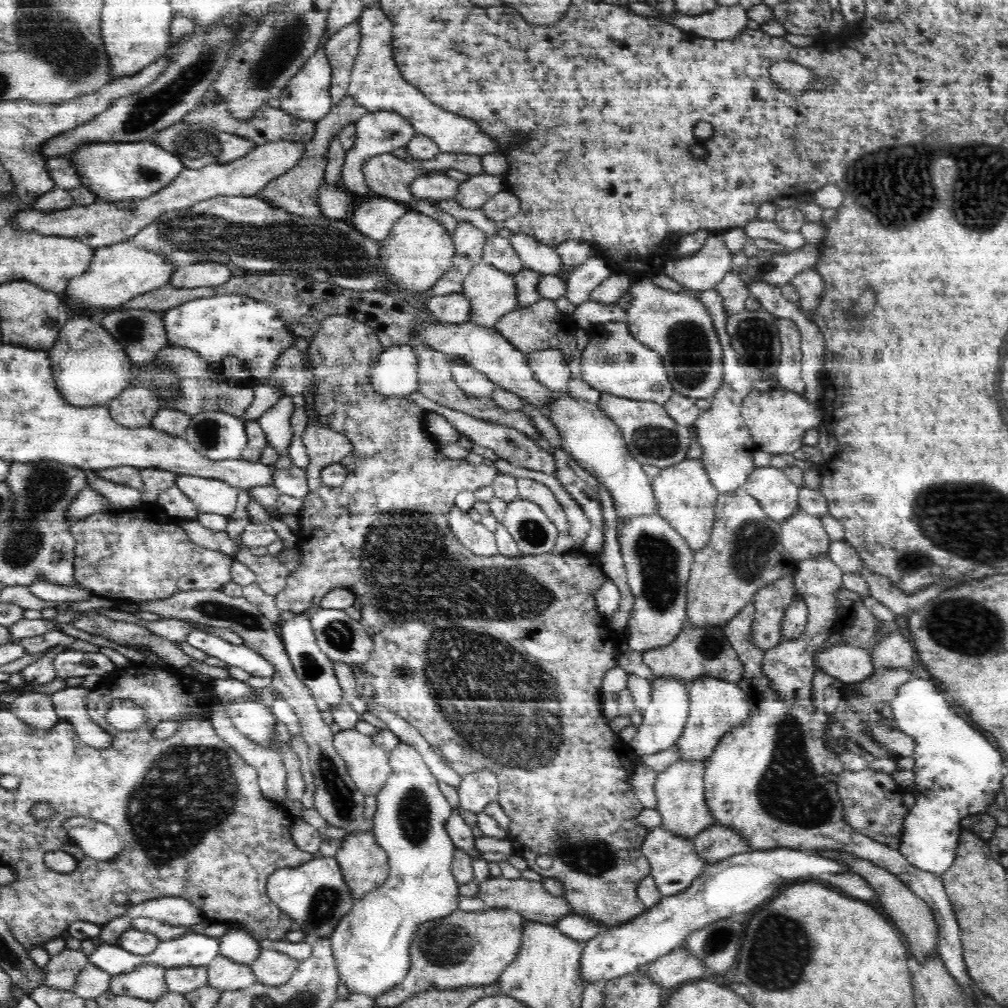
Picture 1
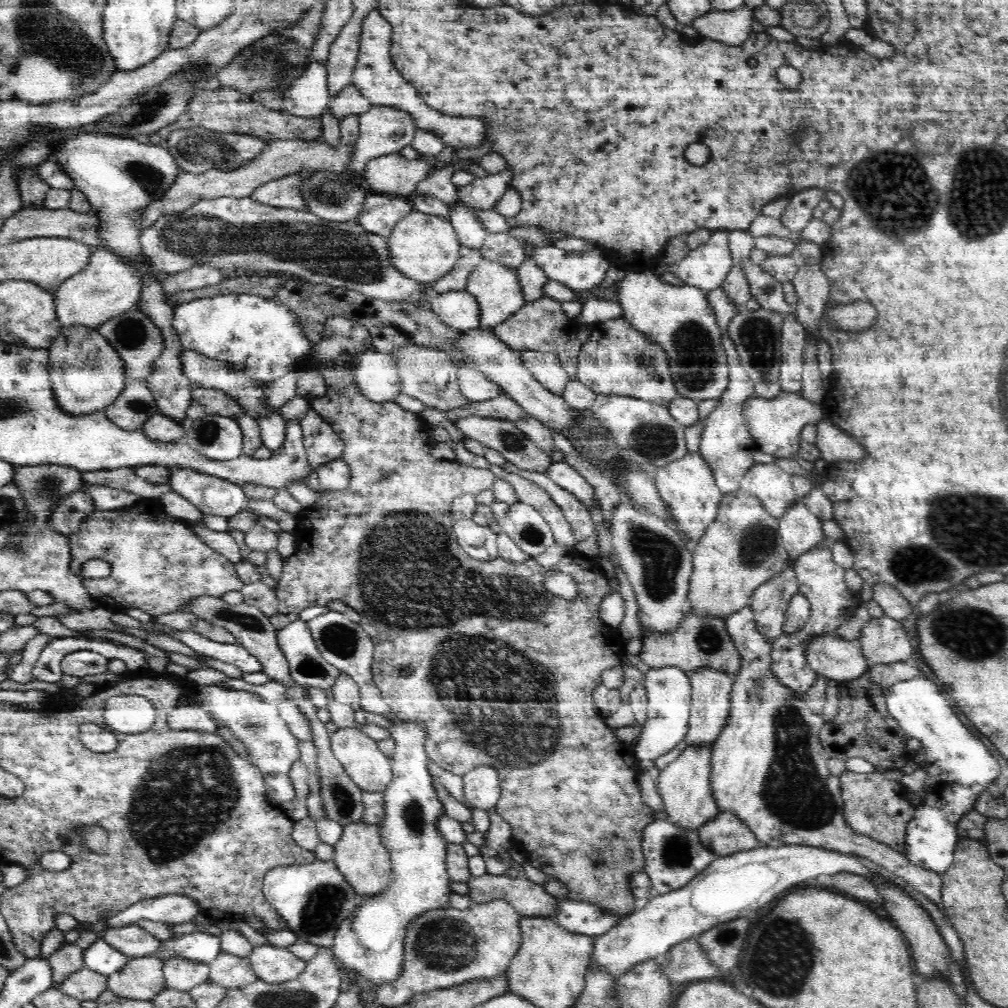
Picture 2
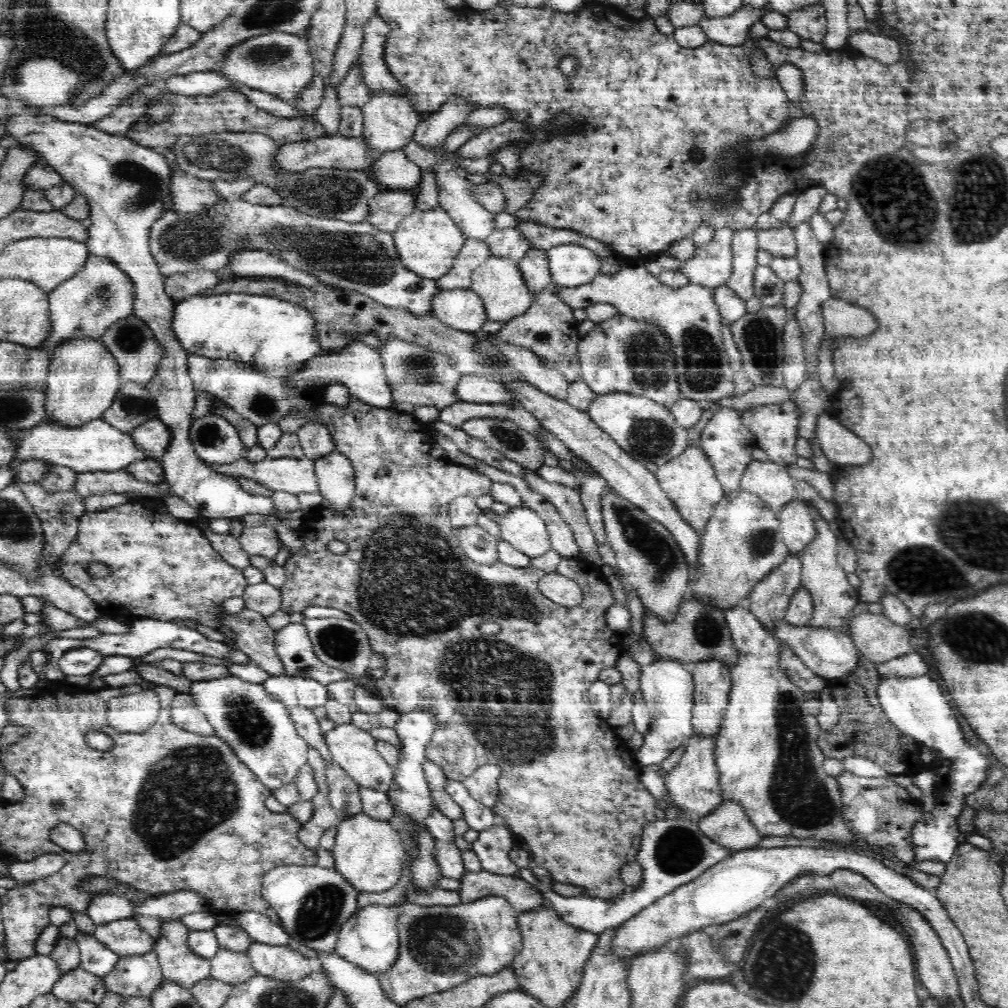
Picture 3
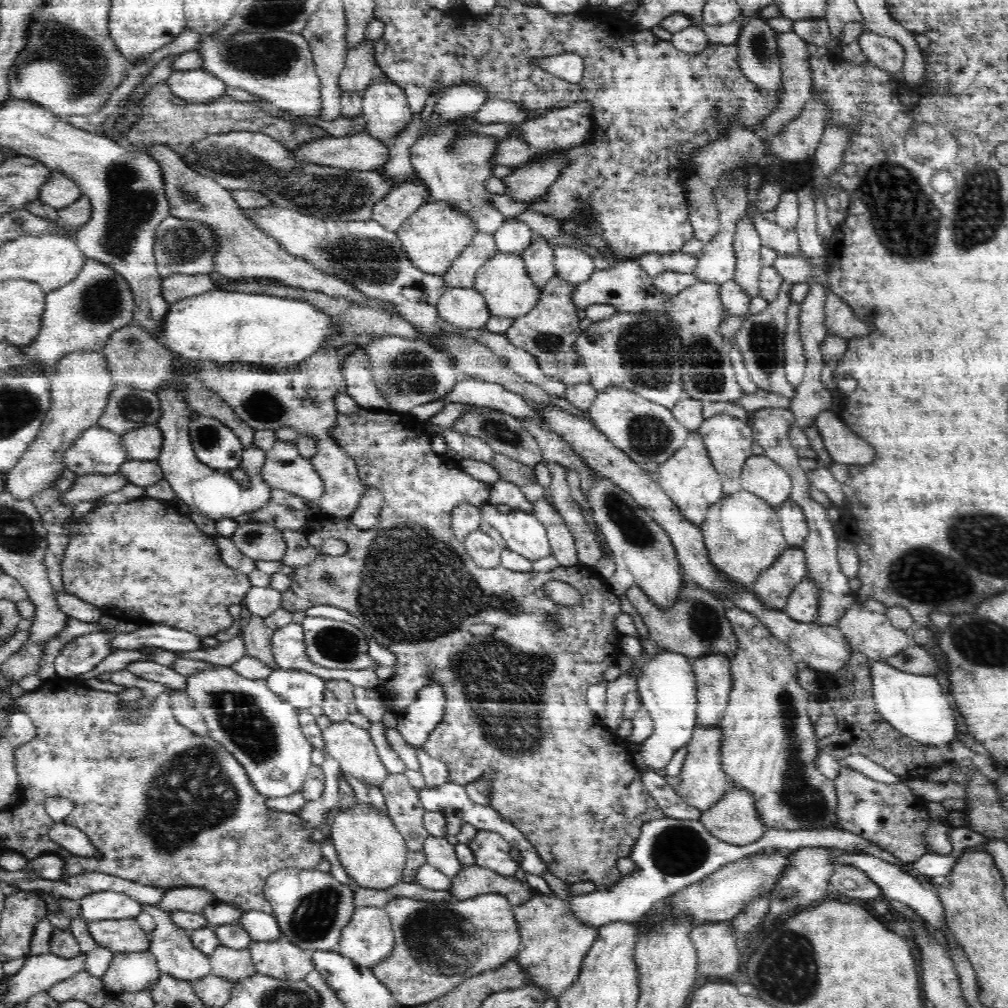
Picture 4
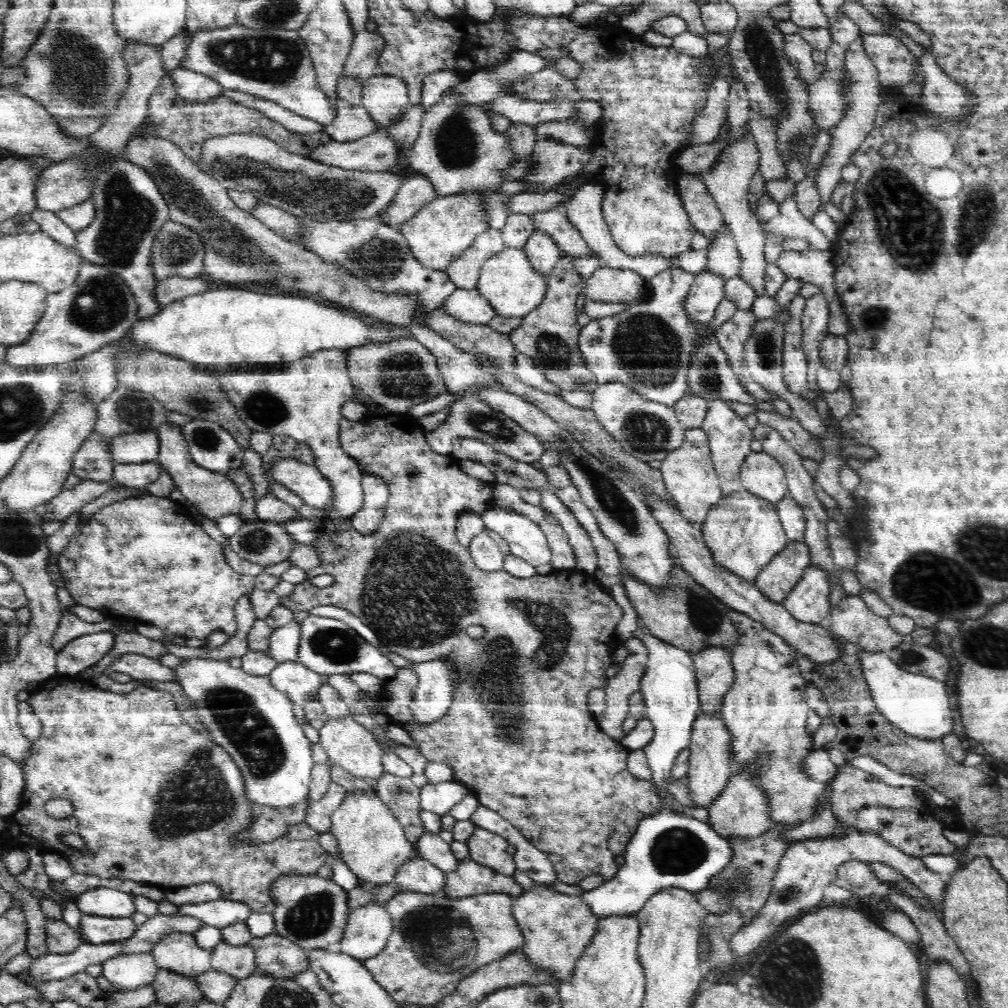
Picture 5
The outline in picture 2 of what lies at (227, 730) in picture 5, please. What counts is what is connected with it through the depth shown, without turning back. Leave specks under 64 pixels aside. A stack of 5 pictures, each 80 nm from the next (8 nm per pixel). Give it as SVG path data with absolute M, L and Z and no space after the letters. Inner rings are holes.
M217 684L193 686L190 693L211 714L217 724L223 724L235 738L238 738L244 745L239 746L241 754L263 776L288 775L294 762L300 761L299 745L302 742L290 733L290 727L280 717L280 711L275 704L262 700L262 697L254 692L239 692Z

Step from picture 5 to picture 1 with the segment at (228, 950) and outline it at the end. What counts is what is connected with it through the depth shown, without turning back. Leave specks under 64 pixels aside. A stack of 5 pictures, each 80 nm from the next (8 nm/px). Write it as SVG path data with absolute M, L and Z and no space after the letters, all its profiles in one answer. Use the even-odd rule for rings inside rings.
M218 955L207 966L207 985L224 991L245 989L257 983L250 965Z

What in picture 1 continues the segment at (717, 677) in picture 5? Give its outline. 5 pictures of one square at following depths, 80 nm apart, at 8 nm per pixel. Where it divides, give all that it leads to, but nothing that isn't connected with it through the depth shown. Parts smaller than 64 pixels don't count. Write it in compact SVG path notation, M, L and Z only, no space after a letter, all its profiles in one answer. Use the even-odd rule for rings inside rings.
M704 676L685 684L688 691L689 715L682 736L676 744L679 749L678 759L704 761L712 756L722 736L734 727L740 726L750 716L747 695L734 682Z

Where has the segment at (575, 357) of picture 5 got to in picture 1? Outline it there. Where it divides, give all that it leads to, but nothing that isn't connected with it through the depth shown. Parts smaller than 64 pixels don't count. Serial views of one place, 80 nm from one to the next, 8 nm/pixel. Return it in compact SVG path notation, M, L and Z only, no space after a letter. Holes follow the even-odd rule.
M544 297L530 306L519 307L505 314L495 324L494 329L524 354L555 348L565 356L565 360L569 361L572 354L576 352L576 337L556 338L560 332L564 332L562 330L562 313L558 311L553 300Z

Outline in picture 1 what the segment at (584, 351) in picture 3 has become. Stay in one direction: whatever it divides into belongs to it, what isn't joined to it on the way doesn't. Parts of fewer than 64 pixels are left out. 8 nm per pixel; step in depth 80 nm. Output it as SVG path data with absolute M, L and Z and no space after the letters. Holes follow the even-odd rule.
M605 322L598 328L589 329L589 341L581 353L580 374L582 380L602 393L612 394L618 397L631 398L656 402L664 405L674 394L672 383L668 380L666 367L662 363L662 357L652 348L638 341L626 322Z

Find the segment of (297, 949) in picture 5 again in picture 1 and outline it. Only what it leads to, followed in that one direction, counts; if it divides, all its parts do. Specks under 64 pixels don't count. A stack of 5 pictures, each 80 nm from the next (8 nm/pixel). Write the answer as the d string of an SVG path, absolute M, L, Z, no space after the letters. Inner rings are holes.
M262 949L251 962L250 968L254 971L257 982L268 986L280 986L290 980L298 964L298 960L283 952Z

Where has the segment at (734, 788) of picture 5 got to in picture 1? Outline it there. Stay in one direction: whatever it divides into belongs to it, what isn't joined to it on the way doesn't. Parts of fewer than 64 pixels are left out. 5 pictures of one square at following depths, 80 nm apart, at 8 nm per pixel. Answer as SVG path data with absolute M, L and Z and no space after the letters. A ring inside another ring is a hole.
M716 822L702 829L692 841L698 857L702 857L706 864L750 852L750 843L736 829Z

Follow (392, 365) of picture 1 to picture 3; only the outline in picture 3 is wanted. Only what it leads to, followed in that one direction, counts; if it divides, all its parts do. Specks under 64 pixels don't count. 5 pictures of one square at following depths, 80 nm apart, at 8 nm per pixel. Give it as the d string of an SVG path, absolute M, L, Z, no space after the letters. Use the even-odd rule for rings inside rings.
M352 343L339 353L318 354L310 358L302 366L301 370L288 375L288 383L294 389L304 386L308 381L312 381L312 384L314 382L342 384L348 388L351 396L376 408L391 407L391 403L393 402L391 388L385 379L380 355L376 349L362 343Z

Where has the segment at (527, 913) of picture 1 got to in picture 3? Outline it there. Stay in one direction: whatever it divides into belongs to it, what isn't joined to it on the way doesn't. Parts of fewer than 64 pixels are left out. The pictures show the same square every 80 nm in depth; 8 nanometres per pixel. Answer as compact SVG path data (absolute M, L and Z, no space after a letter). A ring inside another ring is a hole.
M484 869L476 872L467 870L459 882L460 890L457 892L464 903L497 896L505 898L517 911L532 910L546 903L538 889L512 875L494 874Z

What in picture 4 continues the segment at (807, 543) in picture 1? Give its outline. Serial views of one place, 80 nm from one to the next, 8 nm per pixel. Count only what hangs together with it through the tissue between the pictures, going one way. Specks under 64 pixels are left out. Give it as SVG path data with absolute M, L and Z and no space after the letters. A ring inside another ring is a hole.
M790 498L775 507L781 531L790 547L802 546L808 536L808 525L803 510Z

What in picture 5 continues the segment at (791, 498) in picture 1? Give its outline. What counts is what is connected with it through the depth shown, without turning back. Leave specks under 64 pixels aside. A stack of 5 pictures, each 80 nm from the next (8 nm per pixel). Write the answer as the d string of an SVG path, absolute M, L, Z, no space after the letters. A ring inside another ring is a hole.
M752 451L742 463L740 472L744 489L776 503L788 495L784 467L764 451Z

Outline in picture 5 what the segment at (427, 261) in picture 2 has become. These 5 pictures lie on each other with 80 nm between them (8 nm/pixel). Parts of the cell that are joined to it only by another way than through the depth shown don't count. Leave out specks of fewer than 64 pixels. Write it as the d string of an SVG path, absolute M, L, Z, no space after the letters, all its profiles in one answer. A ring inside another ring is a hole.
M452 194L452 196L439 196L433 202L425 204L423 208L410 220L400 225L400 232L408 241L412 255L427 268L446 270L455 258L468 250L478 234L486 232L488 215L485 202L480 194Z

